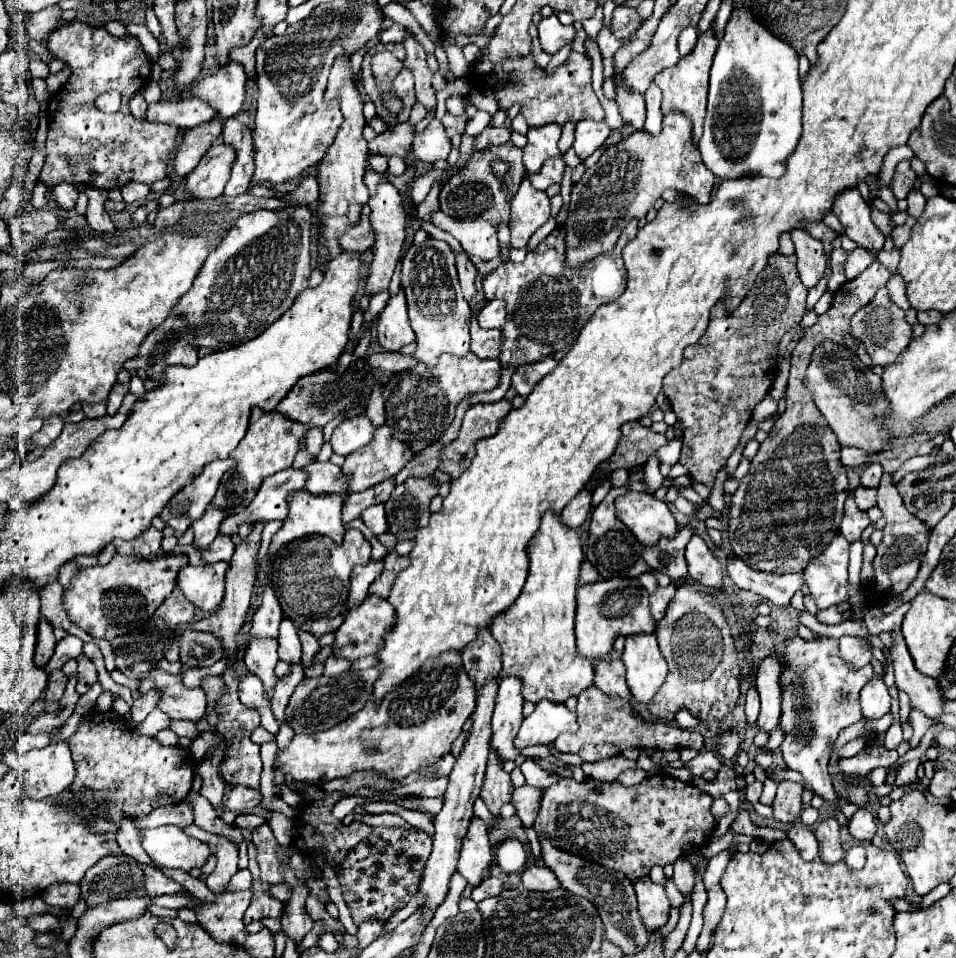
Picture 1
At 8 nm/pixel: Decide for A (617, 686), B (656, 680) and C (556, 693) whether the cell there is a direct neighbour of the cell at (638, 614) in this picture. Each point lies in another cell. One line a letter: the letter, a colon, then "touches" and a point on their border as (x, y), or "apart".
A: touches (600, 658)
B: touches (640, 633)
C: touches (574, 628)

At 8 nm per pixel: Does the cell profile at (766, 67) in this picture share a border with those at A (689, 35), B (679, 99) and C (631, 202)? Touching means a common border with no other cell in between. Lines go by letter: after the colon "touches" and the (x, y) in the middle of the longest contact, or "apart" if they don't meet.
A: apart
B: touches (707, 91)
C: touches (704, 163)

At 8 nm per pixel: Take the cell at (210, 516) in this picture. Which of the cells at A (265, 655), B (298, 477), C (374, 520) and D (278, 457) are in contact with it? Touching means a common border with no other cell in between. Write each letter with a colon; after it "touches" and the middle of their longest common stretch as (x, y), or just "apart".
A: apart
B: touches (221, 524)
C: apart
D: touches (220, 508)

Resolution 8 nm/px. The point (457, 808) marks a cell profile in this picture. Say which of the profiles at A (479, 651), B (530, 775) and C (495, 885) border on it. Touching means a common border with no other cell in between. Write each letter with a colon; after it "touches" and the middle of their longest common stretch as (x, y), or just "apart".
A: touches (486, 680)
B: apart
C: apart

